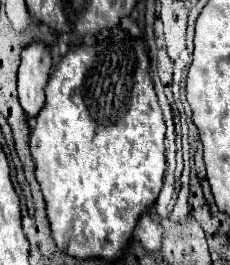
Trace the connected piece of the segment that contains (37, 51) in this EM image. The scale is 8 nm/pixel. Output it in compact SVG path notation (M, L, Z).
M42 43L24 49L18 69L18 99L26 119L36 117L44 109L44 87L50 77L50 51Z

